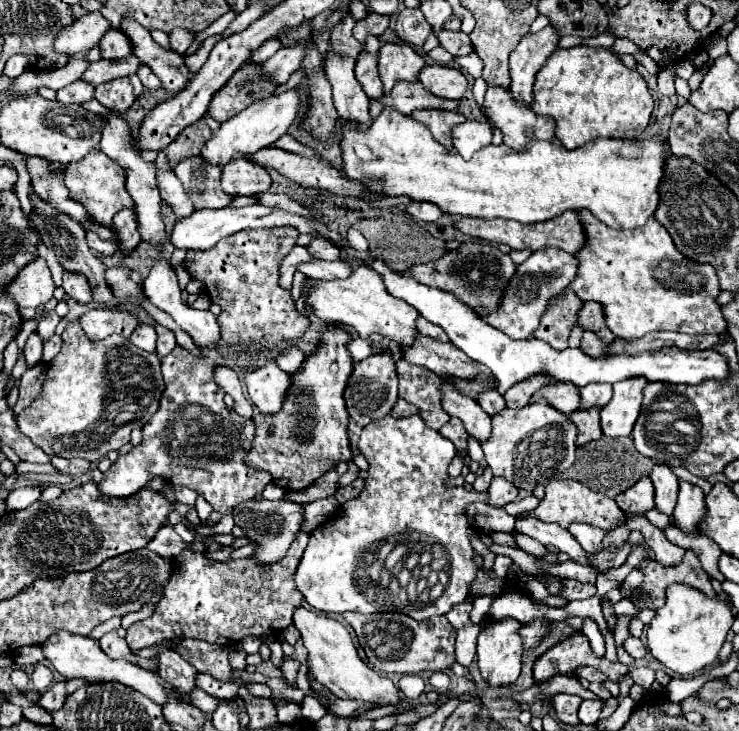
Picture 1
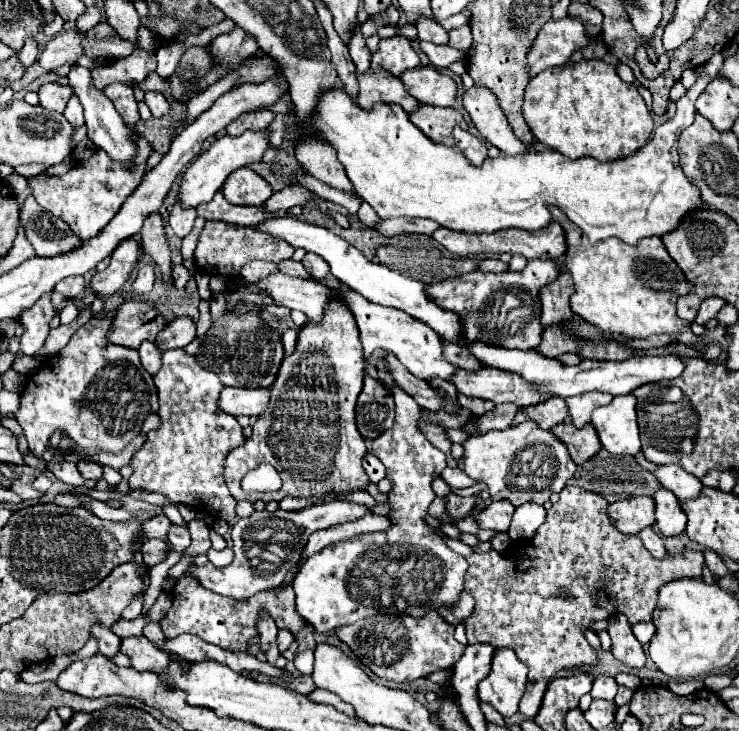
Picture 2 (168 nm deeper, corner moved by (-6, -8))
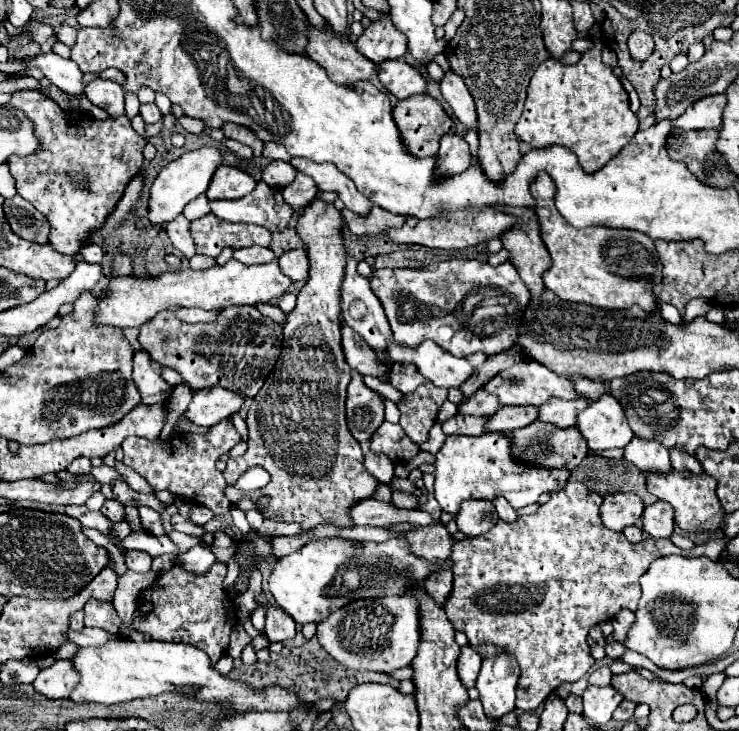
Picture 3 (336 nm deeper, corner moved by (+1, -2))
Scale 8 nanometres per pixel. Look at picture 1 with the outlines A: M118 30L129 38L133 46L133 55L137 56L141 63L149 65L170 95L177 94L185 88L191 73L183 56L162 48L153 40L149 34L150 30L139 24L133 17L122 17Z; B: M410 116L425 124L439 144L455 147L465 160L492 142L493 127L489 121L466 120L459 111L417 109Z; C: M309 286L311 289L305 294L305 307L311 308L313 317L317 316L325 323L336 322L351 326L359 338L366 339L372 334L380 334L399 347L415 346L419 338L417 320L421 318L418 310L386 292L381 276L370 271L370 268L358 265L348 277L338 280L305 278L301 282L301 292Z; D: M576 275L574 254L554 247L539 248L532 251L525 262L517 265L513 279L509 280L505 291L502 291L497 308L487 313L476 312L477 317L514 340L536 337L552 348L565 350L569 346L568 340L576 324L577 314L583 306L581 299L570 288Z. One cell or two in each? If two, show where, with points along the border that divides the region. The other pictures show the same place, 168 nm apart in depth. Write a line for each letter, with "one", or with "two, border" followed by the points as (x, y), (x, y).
A: one
B: two, border (466, 120), (456, 123), (451, 128), (450, 137), (453, 146)
C: one
D: two, border (569, 287), (565, 287), (549, 300), (541, 312), (538, 326), (532, 332), (532, 336)

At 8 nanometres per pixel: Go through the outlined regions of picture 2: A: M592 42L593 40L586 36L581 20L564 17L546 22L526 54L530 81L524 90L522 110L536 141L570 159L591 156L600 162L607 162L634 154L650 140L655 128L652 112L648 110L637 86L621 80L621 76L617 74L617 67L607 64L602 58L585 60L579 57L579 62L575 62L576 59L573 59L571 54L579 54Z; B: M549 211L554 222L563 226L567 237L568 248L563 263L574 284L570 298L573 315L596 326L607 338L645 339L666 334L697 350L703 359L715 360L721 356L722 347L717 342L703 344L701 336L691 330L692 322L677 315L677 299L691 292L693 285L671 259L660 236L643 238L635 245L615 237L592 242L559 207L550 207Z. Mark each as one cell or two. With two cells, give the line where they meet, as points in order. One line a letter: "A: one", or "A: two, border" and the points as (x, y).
A: two, border (573, 59), (566, 61), (560, 66), (543, 69), (530, 79)
B: one

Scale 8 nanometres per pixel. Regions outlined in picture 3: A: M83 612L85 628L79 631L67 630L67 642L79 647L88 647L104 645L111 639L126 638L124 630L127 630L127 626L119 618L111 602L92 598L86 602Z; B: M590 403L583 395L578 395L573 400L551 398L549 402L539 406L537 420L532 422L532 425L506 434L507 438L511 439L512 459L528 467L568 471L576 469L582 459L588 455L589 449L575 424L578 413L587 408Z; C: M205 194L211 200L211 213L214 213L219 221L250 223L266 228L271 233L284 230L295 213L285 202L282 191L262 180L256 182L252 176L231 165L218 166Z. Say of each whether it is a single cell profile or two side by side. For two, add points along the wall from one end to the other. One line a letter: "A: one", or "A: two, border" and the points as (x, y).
A: two, border (85, 627), (100, 627), (120, 637)
B: two, border (537, 419), (560, 428), (574, 425)
C: two, border (257, 182), (248, 193), (241, 197), (211, 201)

